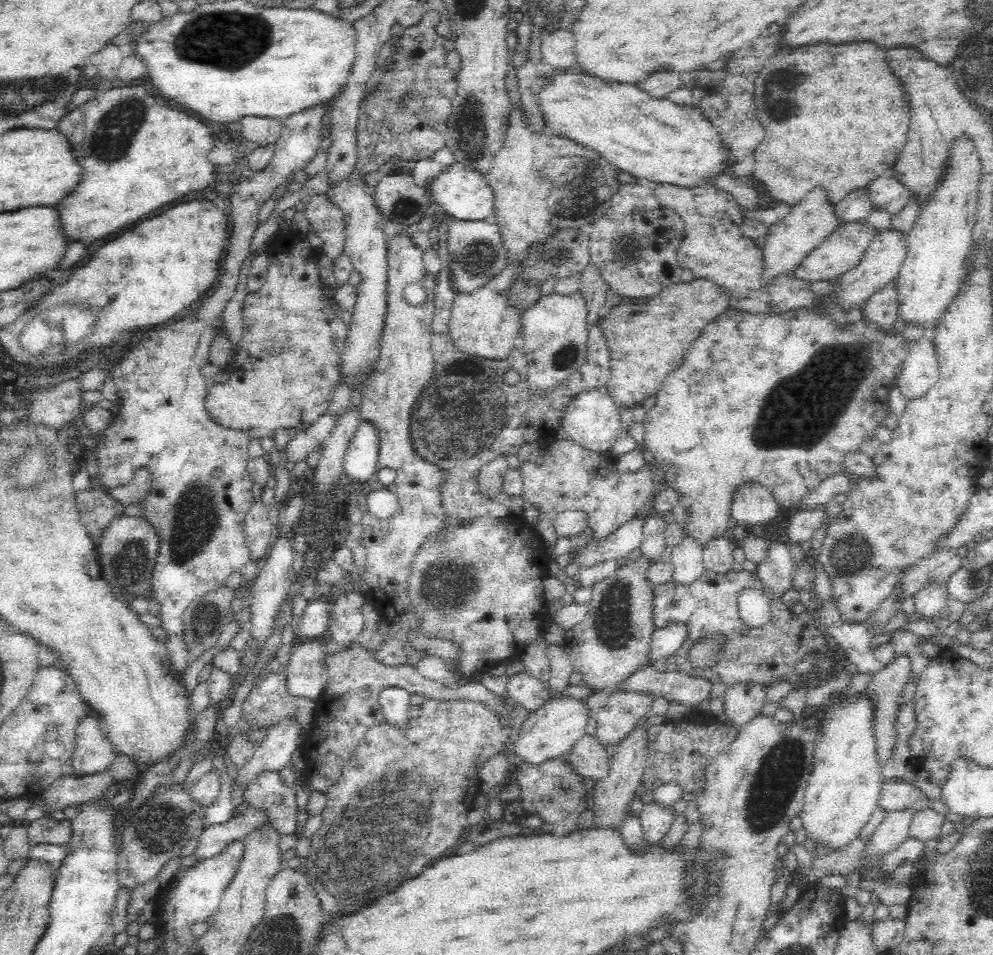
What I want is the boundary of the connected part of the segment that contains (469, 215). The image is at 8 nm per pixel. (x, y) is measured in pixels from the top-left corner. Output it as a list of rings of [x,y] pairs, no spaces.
[[[455,161],[452,165],[444,166],[432,183],[429,184],[431,202],[435,202],[444,210],[446,216],[458,220],[491,220],[492,217],[492,189],[488,186],[485,177],[476,171],[467,169],[464,164]]]

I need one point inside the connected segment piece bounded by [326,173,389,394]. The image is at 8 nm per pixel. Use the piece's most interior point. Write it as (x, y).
(366, 244)

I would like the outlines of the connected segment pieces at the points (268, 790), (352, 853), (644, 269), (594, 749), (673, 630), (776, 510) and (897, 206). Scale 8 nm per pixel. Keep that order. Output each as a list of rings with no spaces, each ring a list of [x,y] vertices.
[[[264,772],[248,785],[243,800],[248,806],[264,811],[281,834],[295,834],[298,828],[297,793],[280,779],[278,773]]]
[[[428,699],[427,703],[421,708],[418,718],[411,720],[411,727],[405,731],[389,728],[388,723],[375,726],[368,730],[360,744],[353,749],[348,759],[348,764],[343,772],[337,778],[336,784],[326,792],[326,804],[320,816],[322,816],[322,825],[310,838],[311,851],[307,858],[302,860],[301,869],[307,875],[311,886],[315,889],[317,898],[321,902],[321,908],[332,915],[338,910],[347,910],[360,904],[364,904],[368,898],[382,896],[384,892],[396,888],[398,882],[406,878],[414,878],[417,871],[424,870],[424,866],[430,864],[433,859],[439,859],[446,854],[452,846],[459,844],[457,841],[461,835],[461,830],[467,824],[467,813],[472,810],[474,799],[480,793],[479,774],[482,767],[490,756],[496,752],[505,750],[508,745],[508,738],[512,735],[510,726],[503,727],[499,724],[498,716],[495,711],[488,708],[487,704],[479,700],[462,699]]]
[[[636,182],[619,183],[612,194],[610,208],[606,214],[594,220],[586,228],[588,234],[590,265],[598,268],[598,273],[609,286],[609,290],[631,298],[653,297],[671,284],[679,283],[681,266],[677,256],[685,235],[684,219],[671,208],[660,205],[651,184]]]
[[[585,734],[569,750],[567,758],[580,778],[597,781],[608,774],[611,750],[602,747],[592,735]]]
[[[670,621],[666,626],[653,632],[650,646],[650,658],[671,662],[676,652],[688,638],[688,626],[682,622]]]
[[[756,483],[743,484],[734,496],[732,504],[733,524],[749,528],[770,527],[782,518],[782,509],[770,489]]]
[[[891,174],[871,180],[865,186],[864,193],[875,210],[888,212],[892,217],[898,214],[910,199],[908,189]]]

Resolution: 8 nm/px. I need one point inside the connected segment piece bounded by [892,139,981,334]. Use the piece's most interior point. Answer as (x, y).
(931, 276)

